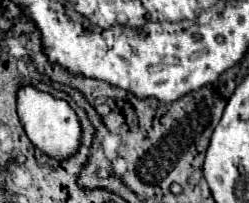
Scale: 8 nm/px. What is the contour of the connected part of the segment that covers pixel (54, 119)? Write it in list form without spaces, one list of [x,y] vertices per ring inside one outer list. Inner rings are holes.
[[[23,86],[17,96],[17,112],[25,126],[29,140],[39,150],[43,150],[47,156],[51,156],[55,160],[63,160],[63,158],[73,156],[79,150],[81,126],[77,122],[75,112],[71,110],[71,106],[65,100],[57,100],[49,94],[43,94],[43,92],[35,90],[33,86]]]

